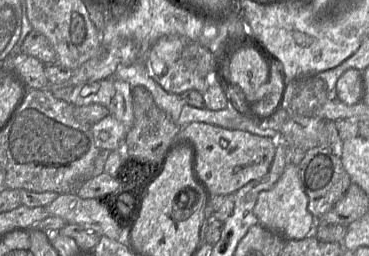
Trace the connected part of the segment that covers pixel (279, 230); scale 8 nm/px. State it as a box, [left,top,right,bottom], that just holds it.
[254,164,317,240]

